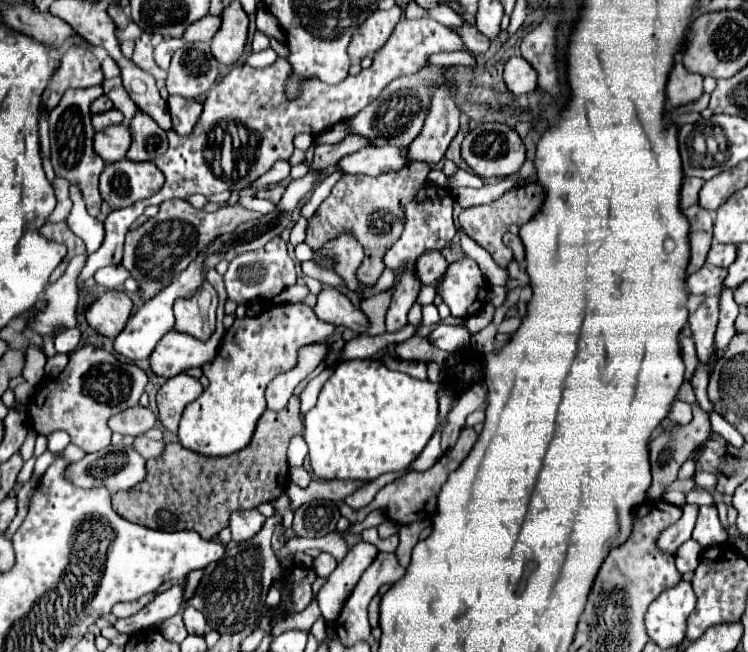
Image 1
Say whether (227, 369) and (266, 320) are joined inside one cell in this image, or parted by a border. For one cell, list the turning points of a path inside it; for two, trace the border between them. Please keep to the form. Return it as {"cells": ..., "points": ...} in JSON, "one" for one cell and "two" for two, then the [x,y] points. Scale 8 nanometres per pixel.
{"cells":"one","points":[[251,361]]}

